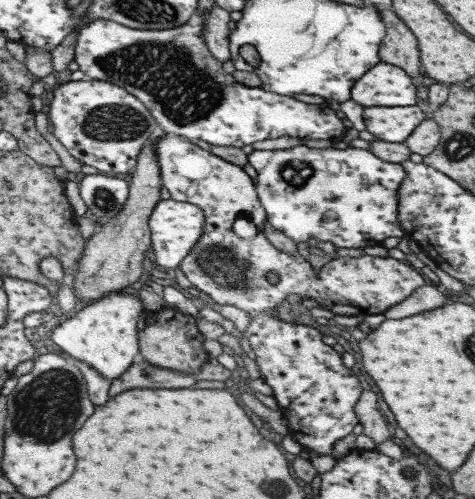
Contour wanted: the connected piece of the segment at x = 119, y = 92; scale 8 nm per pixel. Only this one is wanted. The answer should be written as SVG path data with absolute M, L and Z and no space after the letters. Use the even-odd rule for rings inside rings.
M82 79L57 84L52 99L48 102L47 121L52 125L52 134L74 159L90 165L99 173L108 176L127 176L132 170L141 147L149 139L155 139L162 131L150 112L124 88L106 81Z

